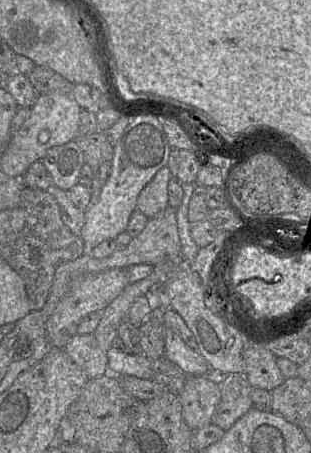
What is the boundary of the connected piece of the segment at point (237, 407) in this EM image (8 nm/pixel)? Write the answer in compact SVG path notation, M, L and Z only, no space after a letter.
M243 373L218 377L221 400L213 415L212 423L224 431L245 415L252 407L252 386Z

